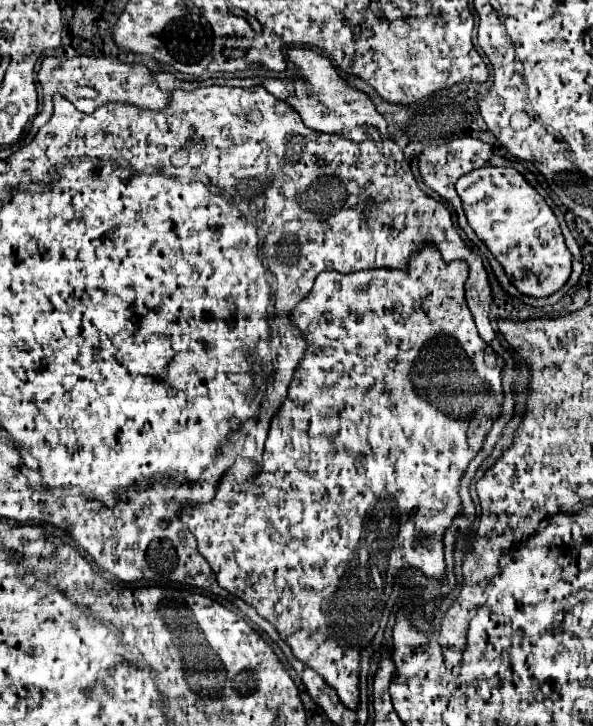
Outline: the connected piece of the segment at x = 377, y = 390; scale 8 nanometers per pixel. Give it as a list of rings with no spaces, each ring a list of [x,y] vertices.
[[[432,247],[428,251],[420,251],[420,255],[416,255],[416,259],[412,259],[412,271],[388,271],[388,269],[370,269],[370,271],[358,271],[358,273],[352,273],[352,275],[340,275],[336,271],[324,271],[316,277],[316,283],[312,287],[312,291],[308,293],[306,299],[302,299],[294,313],[292,313],[292,323],[296,323],[296,327],[300,327],[300,331],[304,333],[306,341],[308,341],[308,351],[306,351],[306,357],[304,361],[300,363],[300,367],[296,369],[296,375],[294,375],[294,381],[290,383],[288,387],[288,397],[284,399],[280,411],[274,415],[272,419],[272,425],[270,425],[270,433],[268,433],[268,439],[266,439],[266,449],[264,449],[264,455],[262,455],[262,463],[260,463],[260,475],[252,481],[250,479],[250,473],[254,473],[256,465],[250,463],[248,459],[238,459],[222,477],[220,485],[218,485],[218,491],[216,491],[216,497],[210,501],[210,503],[204,503],[204,505],[198,505],[198,507],[186,507],[180,515],[180,519],[188,525],[188,529],[192,531],[192,535],[196,537],[198,541],[198,551],[208,559],[208,563],[212,565],[212,571],[218,579],[218,585],[224,587],[230,595],[236,595],[240,597],[244,603],[248,603],[250,607],[254,607],[258,611],[258,615],[262,615],[266,621],[270,621],[280,637],[290,645],[292,653],[308,667],[312,667],[330,687],[336,689],[340,701],[350,707],[350,709],[356,709],[358,707],[358,661],[360,661],[360,651],[364,647],[368,647],[370,639],[376,635],[378,631],[378,623],[380,623],[380,617],[382,617],[382,607],[386,601],[390,591],[392,591],[392,579],[396,575],[398,569],[402,567],[416,567],[420,571],[424,571],[426,577],[430,579],[444,579],[444,569],[446,569],[446,563],[444,563],[444,543],[442,543],[442,535],[446,531],[446,527],[452,523],[452,519],[460,513],[460,497],[458,497],[458,487],[460,487],[460,477],[464,475],[468,463],[474,459],[474,455],[480,451],[484,439],[486,439],[486,433],[490,431],[492,423],[498,419],[500,415],[500,405],[502,405],[502,367],[504,367],[504,361],[492,351],[492,347],[488,347],[488,343],[484,343],[476,331],[476,325],[472,323],[472,315],[470,315],[470,309],[466,305],[466,299],[464,299],[464,283],[468,279],[468,265],[464,261],[456,261],[456,263],[444,263],[440,259],[440,253],[438,251],[432,251]]]

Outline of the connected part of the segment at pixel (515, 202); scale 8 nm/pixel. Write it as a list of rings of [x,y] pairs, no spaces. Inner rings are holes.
[[[486,167],[470,171],[468,175],[462,175],[456,181],[456,191],[462,199],[468,225],[474,229],[478,239],[482,239],[482,243],[490,249],[494,259],[504,267],[508,279],[520,293],[528,297],[548,297],[568,281],[572,271],[572,255],[564,243],[558,219],[546,205],[546,201],[536,193],[536,189],[516,169]]]

